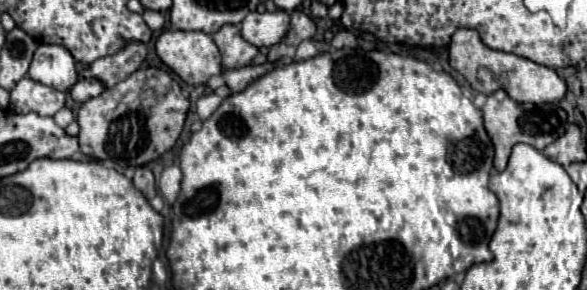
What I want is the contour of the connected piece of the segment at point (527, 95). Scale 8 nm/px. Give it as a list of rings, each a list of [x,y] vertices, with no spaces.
[[[468,27],[458,29],[452,35],[448,53],[450,53],[450,65],[466,77],[472,89],[480,93],[490,95],[498,89],[506,89],[506,93],[518,103],[554,103],[554,101],[560,101],[566,93],[566,83],[556,75],[554,69],[538,65],[514,53],[494,51],[486,47],[476,29],[468,29]]]

